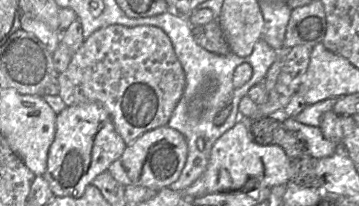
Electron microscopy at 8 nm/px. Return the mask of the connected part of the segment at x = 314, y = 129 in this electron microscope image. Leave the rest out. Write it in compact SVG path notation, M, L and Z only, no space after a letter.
M281 117L284 126L307 145L308 151L315 159L333 155L338 150L338 145L328 140L320 126L310 126L299 123L294 118Z

